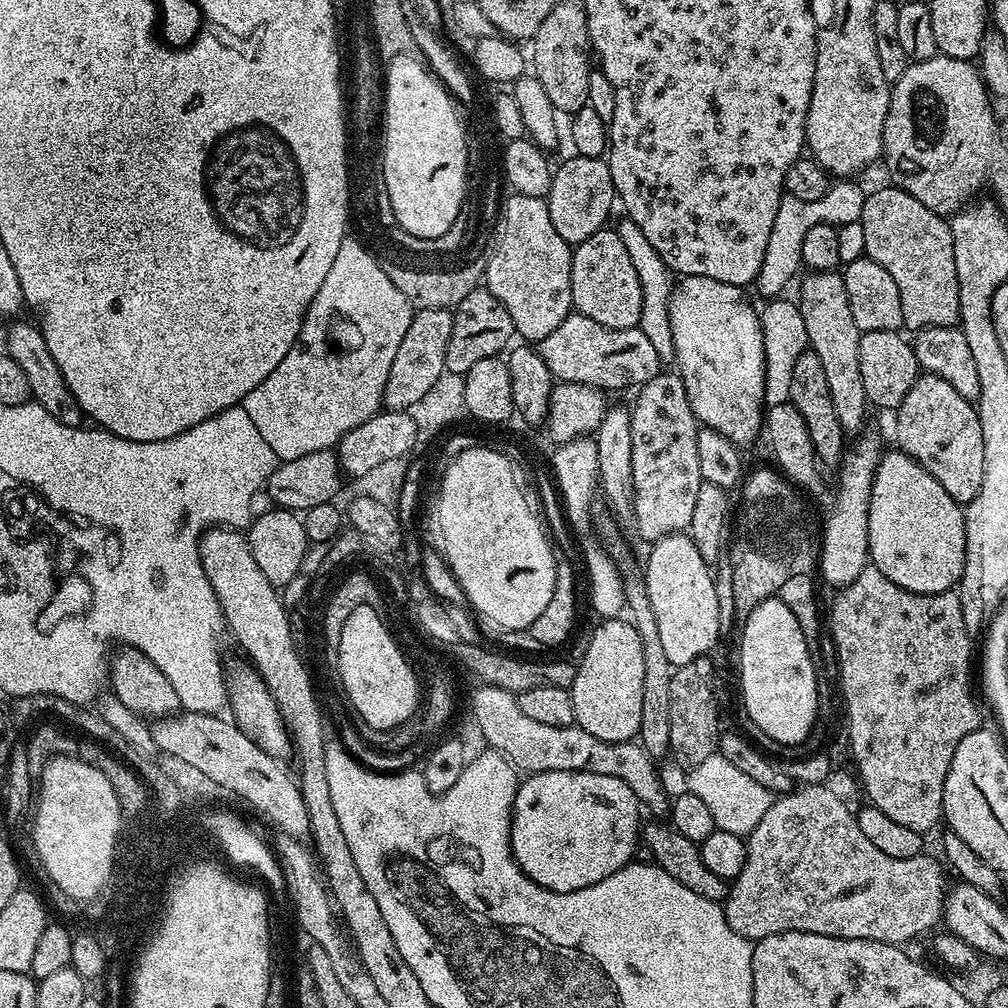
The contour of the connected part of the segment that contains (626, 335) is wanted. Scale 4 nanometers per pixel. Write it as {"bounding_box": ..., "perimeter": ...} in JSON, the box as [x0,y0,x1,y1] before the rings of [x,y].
{"bounding_box":[538,311,662,390],"perimeter":[[[577,311],[565,318],[554,334],[546,334],[538,347],[553,377],[565,384],[589,384],[601,390],[636,390],[662,371],[662,361],[653,343],[639,326],[607,328],[602,326],[602,322],[594,322],[594,318],[586,318]]]}

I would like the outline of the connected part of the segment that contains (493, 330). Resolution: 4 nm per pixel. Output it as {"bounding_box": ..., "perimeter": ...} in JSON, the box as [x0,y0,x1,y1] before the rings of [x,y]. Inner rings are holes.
{"bounding_box":[445,286,516,376],"perimeter":[[[477,286],[473,292],[466,294],[466,298],[456,305],[452,318],[450,340],[445,348],[445,369],[449,372],[463,376],[470,366],[482,362],[482,358],[500,356],[513,343],[512,336],[516,332],[514,322],[506,306],[502,306],[502,302],[498,302],[498,298],[487,287]]]}

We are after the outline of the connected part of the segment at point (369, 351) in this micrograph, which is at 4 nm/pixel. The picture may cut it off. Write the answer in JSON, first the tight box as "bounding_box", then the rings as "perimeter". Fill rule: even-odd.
{"bounding_box":[242,238,414,458],"perimeter":[[[346,238],[334,257],[334,266],[322,282],[322,290],[314,294],[308,312],[302,322],[302,330],[290,346],[290,354],[281,362],[274,375],[267,376],[250,394],[246,394],[242,407],[250,414],[250,422],[258,426],[258,434],[266,438],[270,450],[277,458],[283,457],[284,432],[336,432],[343,434],[354,430],[362,422],[381,411],[384,403],[386,380],[398,346],[410,326],[414,309],[408,300],[386,278],[382,266],[376,261],[371,251],[367,252],[358,241]]]}

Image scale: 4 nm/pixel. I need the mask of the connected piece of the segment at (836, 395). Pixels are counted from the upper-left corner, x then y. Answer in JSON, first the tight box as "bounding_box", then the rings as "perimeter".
{"bounding_box":[798,270,868,435],"perimeter":[[[836,270],[809,271],[806,275],[808,276],[800,286],[798,303],[802,320],[806,325],[809,347],[822,361],[839,424],[847,435],[857,435],[862,430],[860,428],[868,410],[868,403],[863,389],[862,370],[859,369],[858,363],[861,332],[854,322],[854,314],[851,313],[844,278]]]}

